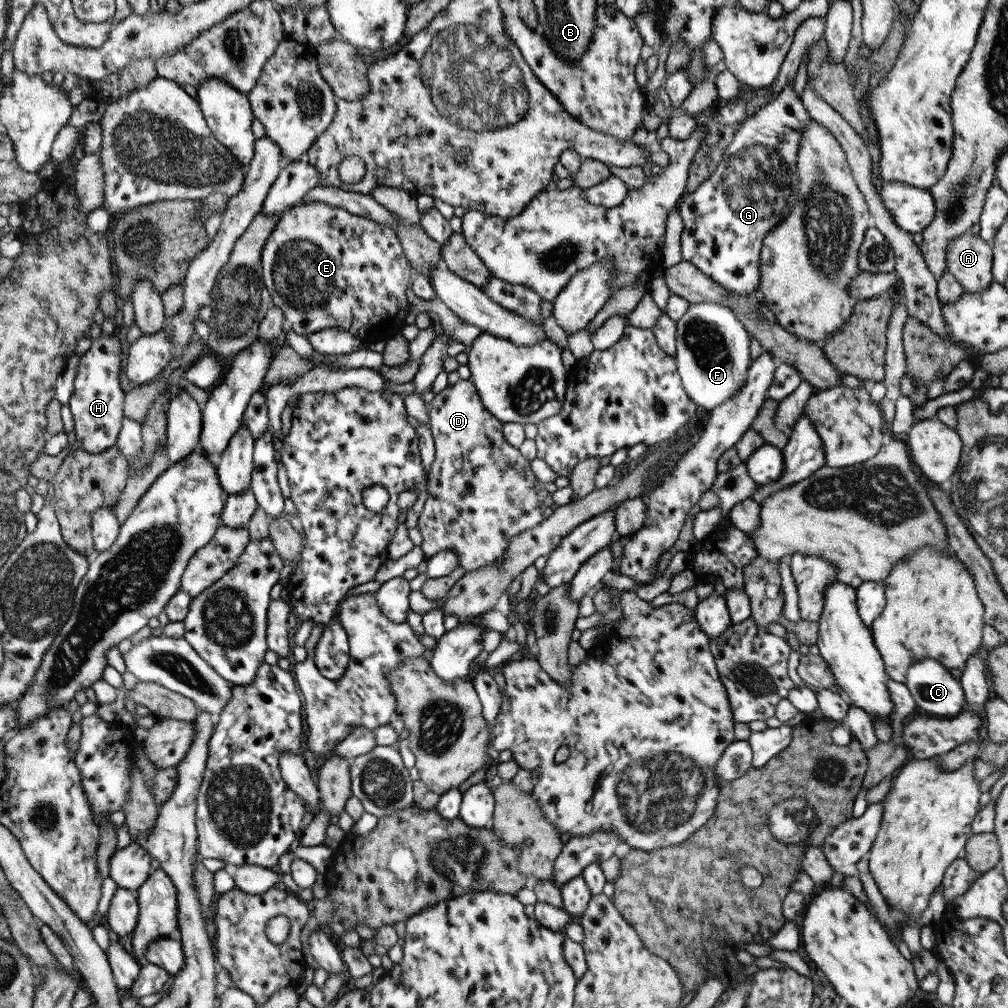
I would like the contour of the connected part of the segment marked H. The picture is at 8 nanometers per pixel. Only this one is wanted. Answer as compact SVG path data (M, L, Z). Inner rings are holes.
M113 331L92 341L91 347L80 356L74 379L74 390L68 402L75 424L74 434L82 451L96 453L116 445L122 428L125 392L120 386L122 362L121 342Z

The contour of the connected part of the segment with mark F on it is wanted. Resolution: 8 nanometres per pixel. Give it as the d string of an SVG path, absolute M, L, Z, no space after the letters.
M714 302L691 304L681 320L675 322L676 370L682 386L694 404L708 411L724 404L746 384L750 359L751 336L732 309Z

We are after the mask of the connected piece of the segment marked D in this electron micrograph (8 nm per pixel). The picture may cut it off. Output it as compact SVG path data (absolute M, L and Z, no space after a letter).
M470 379L448 383L444 390L435 394L428 415L436 452L427 474L427 499L416 526L424 538L420 548L426 558L438 552L454 552L458 556L458 567L464 573L496 565L503 560L514 536L550 519L559 506L552 499L552 492L536 479L530 461L518 448L506 442L502 422L484 408Z

